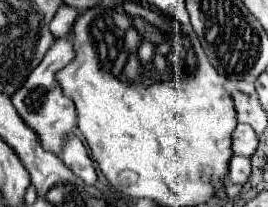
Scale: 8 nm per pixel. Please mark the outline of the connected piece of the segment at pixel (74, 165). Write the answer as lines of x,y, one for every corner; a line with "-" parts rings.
71,136
67,142
65,142
65,148
63,148
63,154
61,154
65,166
77,174
79,178
83,178
87,184
95,184
97,182
97,172
95,172
95,166
93,166
93,160
89,158
89,152
85,148
85,144

